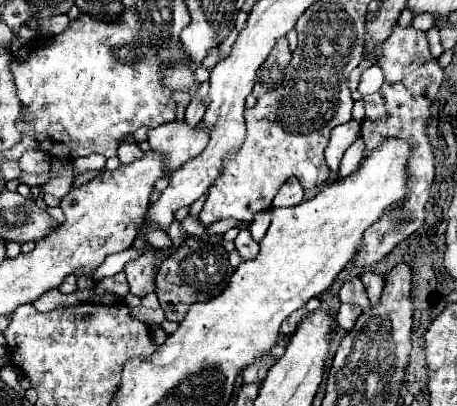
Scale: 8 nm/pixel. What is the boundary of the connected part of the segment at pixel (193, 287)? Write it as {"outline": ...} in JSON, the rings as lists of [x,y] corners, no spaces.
{"outline":[[[188,237],[174,255],[170,255],[156,275],[156,295],[160,299],[160,307],[166,313],[168,321],[180,323],[192,303],[208,301],[220,295],[234,273],[234,267],[228,261],[228,251],[220,243],[204,243],[200,239]]]}

